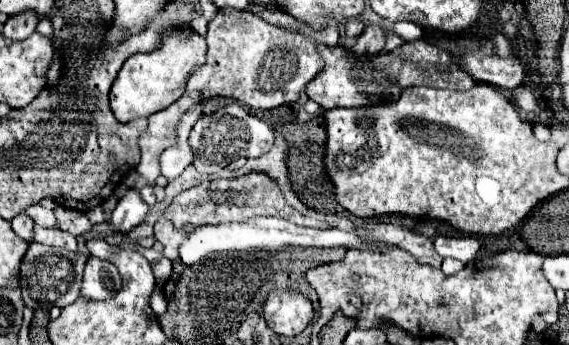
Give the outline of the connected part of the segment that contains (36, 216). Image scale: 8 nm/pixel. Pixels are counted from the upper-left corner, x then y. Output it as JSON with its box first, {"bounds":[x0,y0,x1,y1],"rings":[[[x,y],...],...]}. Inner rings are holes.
{"bounds":[22,205,56,227],"rings":[[[32,205],[28,209],[22,211],[24,215],[28,215],[36,225],[42,225],[42,227],[56,227],[54,223],[54,213],[50,209],[44,209],[42,205]]]}

